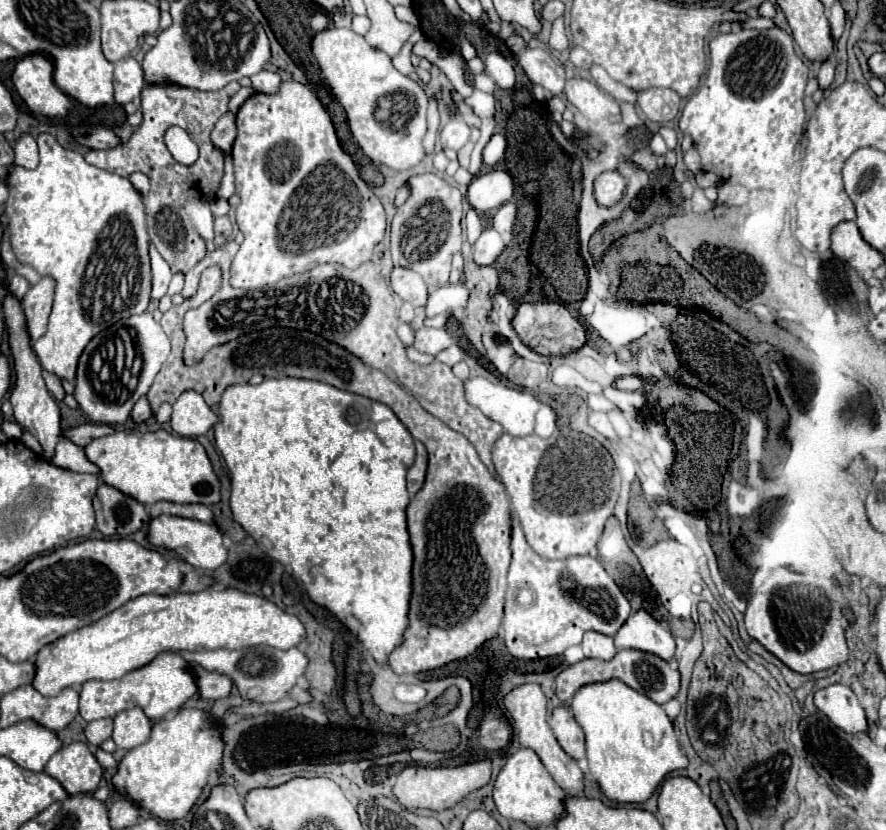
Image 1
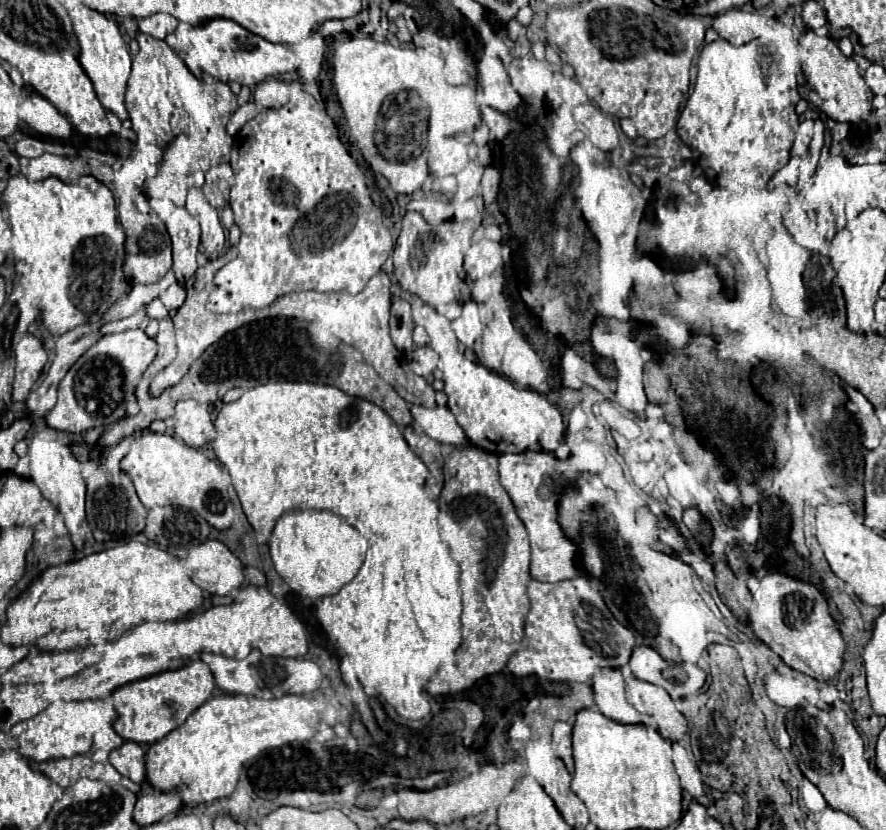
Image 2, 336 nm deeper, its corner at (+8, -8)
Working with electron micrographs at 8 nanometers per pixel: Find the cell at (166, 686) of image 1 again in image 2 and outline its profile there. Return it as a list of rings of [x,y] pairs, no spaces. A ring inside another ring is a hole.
[[[194,660],[182,668],[166,670],[158,676],[150,676],[146,680],[122,686],[112,696],[118,714],[114,730],[126,742],[154,744],[170,732],[174,732],[176,728],[180,728],[190,714],[194,714],[206,700],[210,700],[214,686],[216,682],[212,670],[202,660]]]

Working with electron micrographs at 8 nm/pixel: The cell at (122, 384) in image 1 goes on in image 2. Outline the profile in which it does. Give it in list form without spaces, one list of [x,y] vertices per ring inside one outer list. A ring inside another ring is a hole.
[[[124,330],[100,338],[66,374],[58,388],[56,406],[44,416],[44,426],[56,432],[82,434],[98,424],[114,424],[126,412],[124,404],[134,394],[136,382],[156,356],[156,342],[144,330]]]

